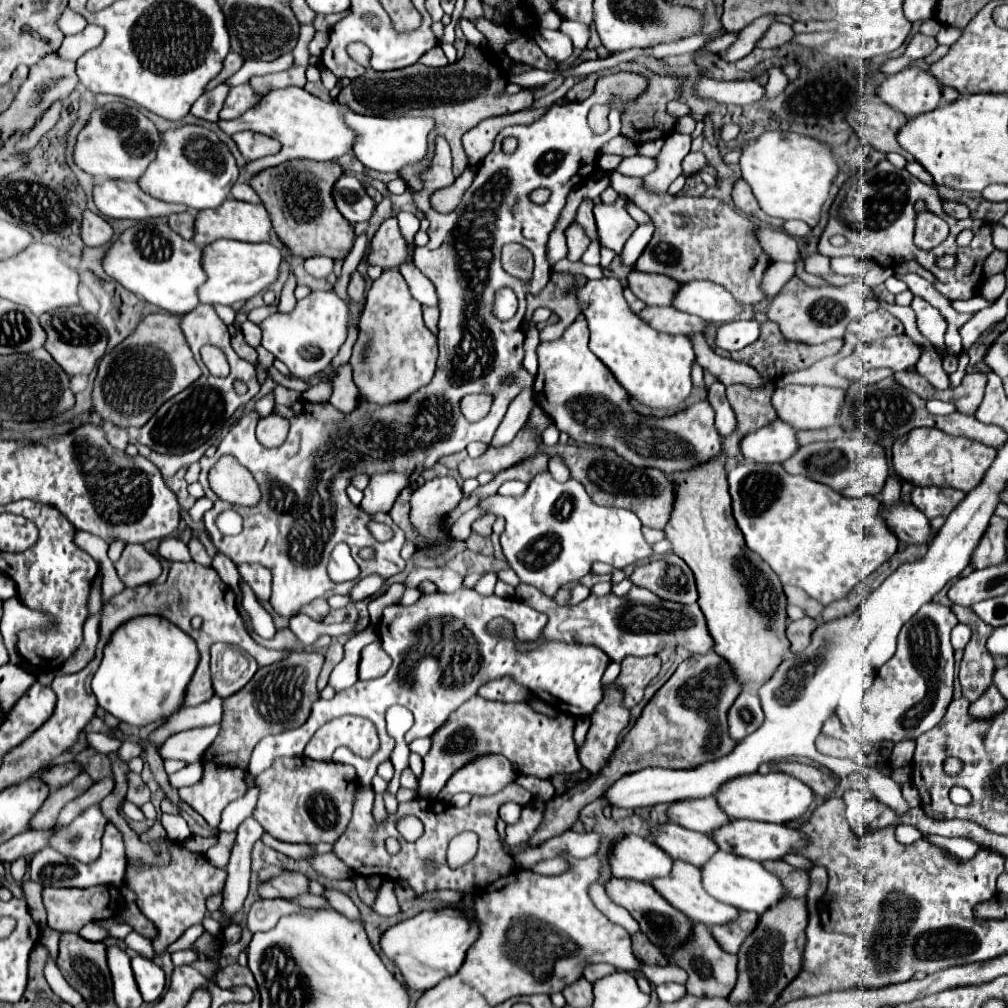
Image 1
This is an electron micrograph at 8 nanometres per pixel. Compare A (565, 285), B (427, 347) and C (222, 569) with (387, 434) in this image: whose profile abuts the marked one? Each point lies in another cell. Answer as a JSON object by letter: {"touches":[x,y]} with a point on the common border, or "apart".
{"A":{"touches":[535,295]},"B":{"touches":[418,390]},"C":{"touches":[226,555]}}

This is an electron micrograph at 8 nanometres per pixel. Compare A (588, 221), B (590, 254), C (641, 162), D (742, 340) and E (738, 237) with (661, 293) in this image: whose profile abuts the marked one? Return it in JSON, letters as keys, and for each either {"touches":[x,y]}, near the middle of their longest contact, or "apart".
{"A":"apart","B":"apart","C":"apart","D":"apart","E":{"touches":[657,273]}}

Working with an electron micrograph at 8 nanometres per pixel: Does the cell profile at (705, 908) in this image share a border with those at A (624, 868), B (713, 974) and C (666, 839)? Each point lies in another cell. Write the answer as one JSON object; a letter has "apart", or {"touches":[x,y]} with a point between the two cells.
{"A":{"touches":[667,875]},"B":{"touches":[703,924]},"C":{"touches":[688,862]}}

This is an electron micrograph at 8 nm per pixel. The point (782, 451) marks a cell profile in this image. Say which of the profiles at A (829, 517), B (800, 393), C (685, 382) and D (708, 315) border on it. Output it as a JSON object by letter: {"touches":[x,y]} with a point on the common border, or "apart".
{"A":{"touches":[762,462]},"B":{"touches":[788,422]},"C":"apart","D":"apart"}

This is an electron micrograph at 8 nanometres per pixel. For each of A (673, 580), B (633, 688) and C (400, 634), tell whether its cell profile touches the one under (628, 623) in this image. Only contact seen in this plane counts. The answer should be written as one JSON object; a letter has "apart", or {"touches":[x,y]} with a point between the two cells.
{"A":{"touches":[660,596]},"B":{"touches":[641,656]},"C":{"touches":[583,644]}}

